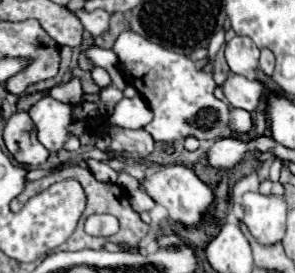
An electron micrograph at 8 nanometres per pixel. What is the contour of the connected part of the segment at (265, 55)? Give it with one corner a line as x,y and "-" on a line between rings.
263,48
263,50
261,50
259,68
261,68
267,76
271,76
271,74
273,74
273,68
275,68
275,54
273,54
269,48

